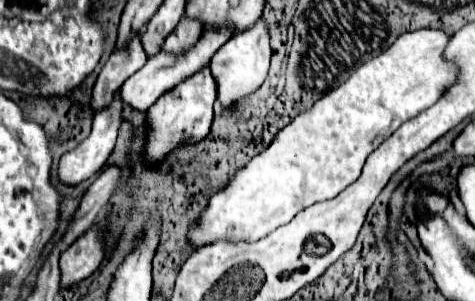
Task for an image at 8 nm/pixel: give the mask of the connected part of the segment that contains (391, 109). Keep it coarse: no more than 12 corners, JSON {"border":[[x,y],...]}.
{"border":[[416,29],[282,127],[188,229],[256,241],[456,83]]}

